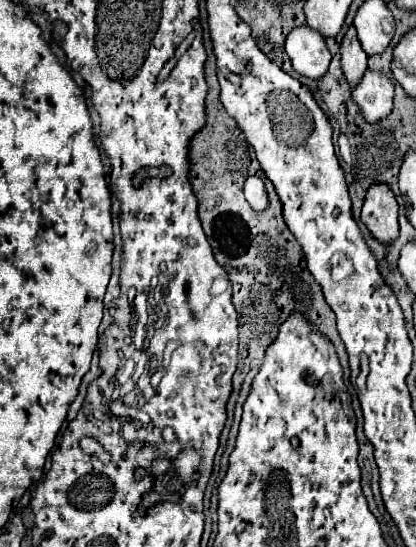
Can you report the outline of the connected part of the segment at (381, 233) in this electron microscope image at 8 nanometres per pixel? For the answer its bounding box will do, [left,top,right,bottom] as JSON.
[361,185,399,243]

